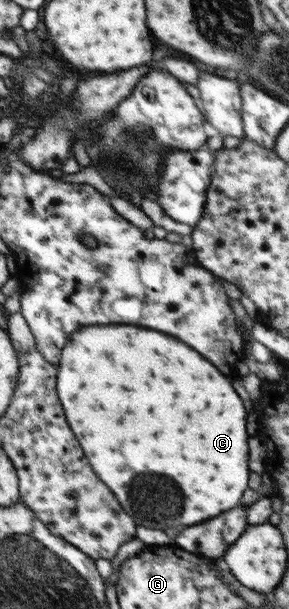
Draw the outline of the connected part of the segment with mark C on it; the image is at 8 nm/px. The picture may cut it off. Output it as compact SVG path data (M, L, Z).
M91 325L70 335L63 346L63 355L58 363L57 393L61 399L61 405L65 409L66 421L71 425L75 437L79 439L84 454L91 464L93 471L99 479L107 485L118 499L121 507L135 521L136 525L143 525L149 529L165 529L161 523L177 527L177 525L197 525L211 517L217 517L233 507L237 507L239 499L247 491L247 479L249 479L249 435L247 435L247 421L245 421L245 407L241 397L235 393L231 381L219 373L207 359L203 359L199 353L195 353L189 345L177 341L175 337L169 337L165 333L153 331L153 329L141 329L133 325Z

